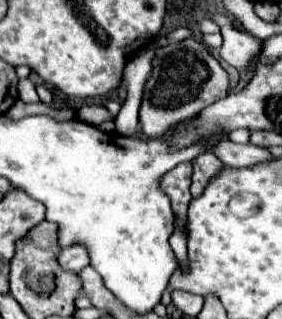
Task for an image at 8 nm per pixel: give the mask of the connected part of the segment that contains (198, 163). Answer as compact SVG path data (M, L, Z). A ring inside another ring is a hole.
M207 151L207 153L201 153L199 157L195 157L193 161L193 175L191 175L191 195L193 197L197 197L197 195L201 195L201 191L203 191L203 187L207 185L207 181L223 167L223 163L211 153L211 151Z

